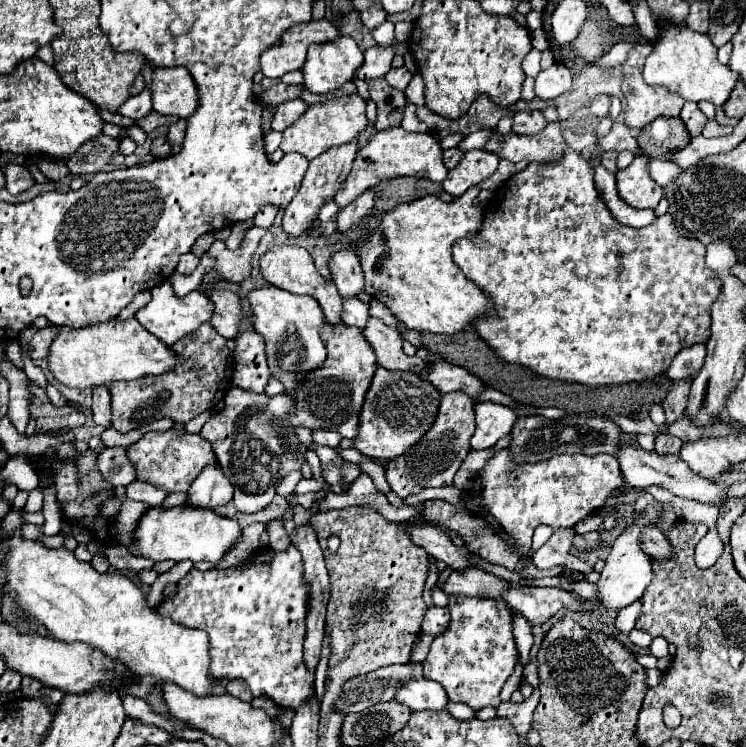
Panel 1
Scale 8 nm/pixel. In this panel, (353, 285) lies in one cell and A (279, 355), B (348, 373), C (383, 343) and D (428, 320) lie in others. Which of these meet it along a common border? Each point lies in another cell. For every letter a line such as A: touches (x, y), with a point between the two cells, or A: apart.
A: apart
B: apart
C: apart
D: touches (361, 268)

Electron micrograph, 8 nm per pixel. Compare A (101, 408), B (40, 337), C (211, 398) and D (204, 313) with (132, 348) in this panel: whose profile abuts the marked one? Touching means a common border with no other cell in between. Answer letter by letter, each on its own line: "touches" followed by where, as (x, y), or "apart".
A: touches (100, 385)
B: touches (52, 342)
C: touches (153, 376)
D: touches (151, 333)

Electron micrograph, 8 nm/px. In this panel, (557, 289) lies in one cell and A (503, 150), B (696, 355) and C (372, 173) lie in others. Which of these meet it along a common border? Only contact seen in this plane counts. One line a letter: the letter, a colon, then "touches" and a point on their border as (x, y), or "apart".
A: touches (550, 162)
B: touches (679, 351)
C: apart

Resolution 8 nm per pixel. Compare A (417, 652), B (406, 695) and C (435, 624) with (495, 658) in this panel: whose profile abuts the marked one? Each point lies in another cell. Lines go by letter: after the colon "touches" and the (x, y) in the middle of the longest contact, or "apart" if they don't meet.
A: touches (428, 650)
B: touches (439, 684)
C: touches (450, 613)

